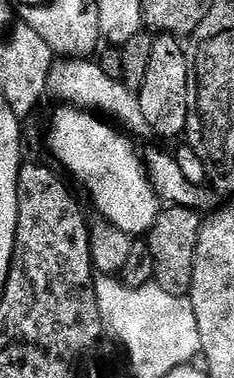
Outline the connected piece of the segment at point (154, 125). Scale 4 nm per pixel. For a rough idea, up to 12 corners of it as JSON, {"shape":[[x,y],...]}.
{"shape":[[174,34],[153,42],[137,90],[150,131],[187,130],[189,52]]}

